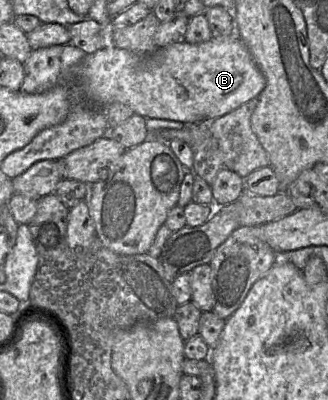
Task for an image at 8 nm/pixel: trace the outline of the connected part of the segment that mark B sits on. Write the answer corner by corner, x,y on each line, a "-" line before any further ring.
236,33
212,37
206,42
197,44
186,41
173,43
143,55
109,44
92,54
87,54
80,69
84,78
85,95
91,102
99,106
118,102
130,107
134,113
146,119
173,120
185,125
221,117
249,100
257,98
266,85
265,77

